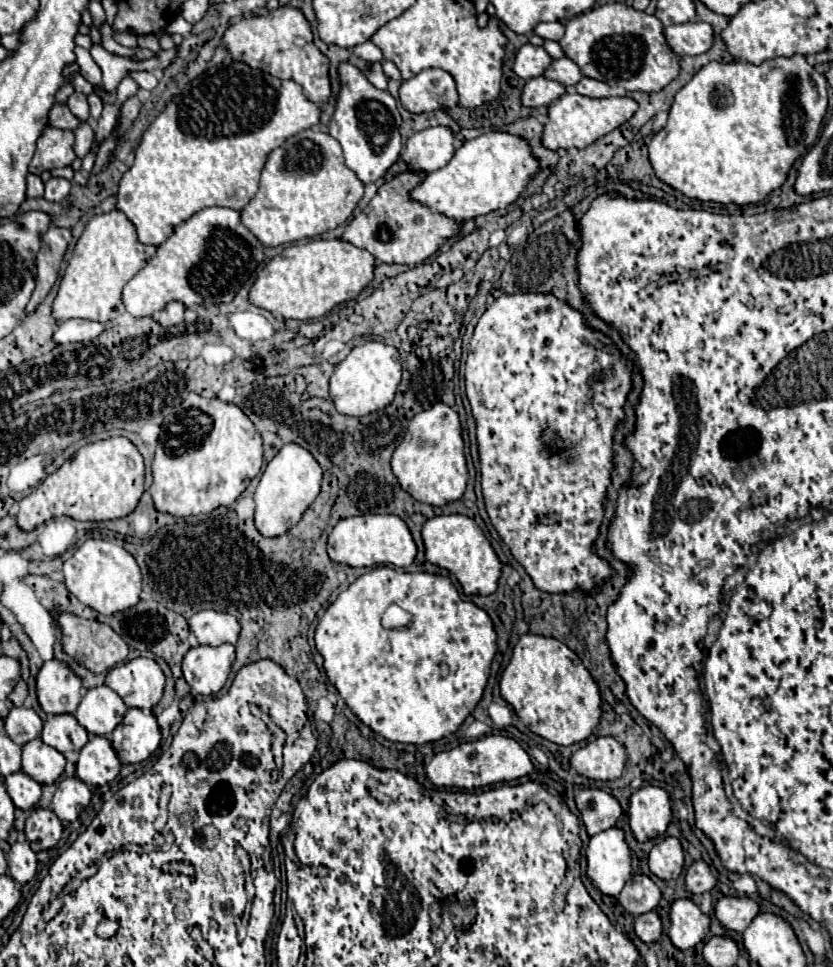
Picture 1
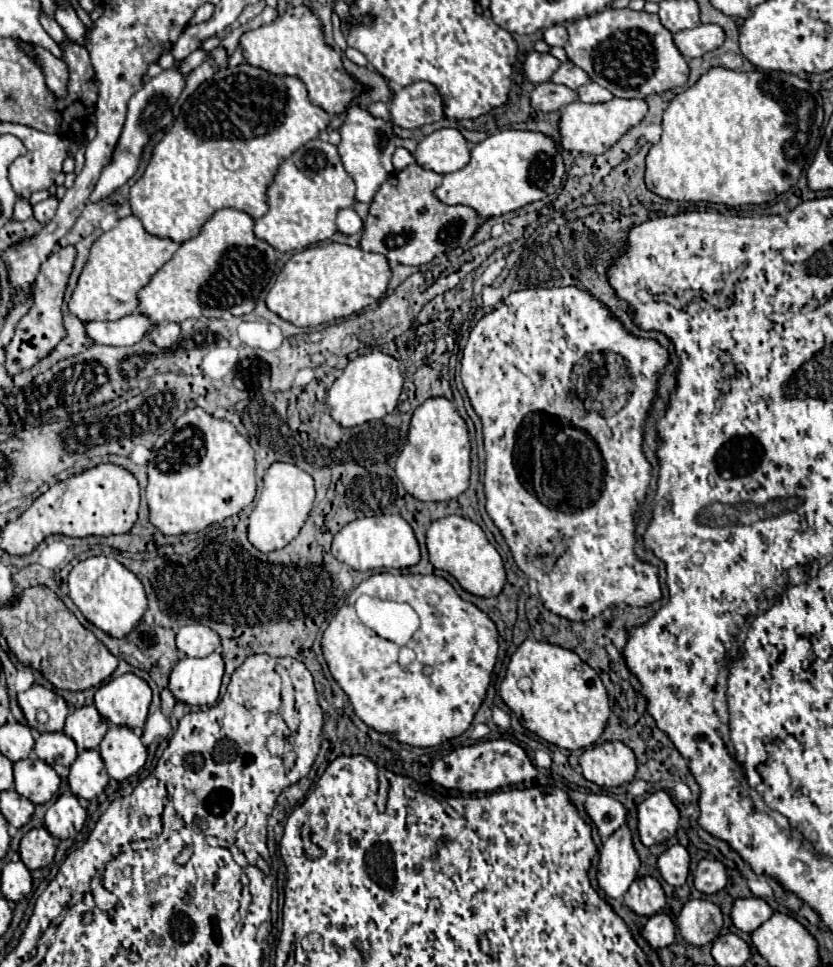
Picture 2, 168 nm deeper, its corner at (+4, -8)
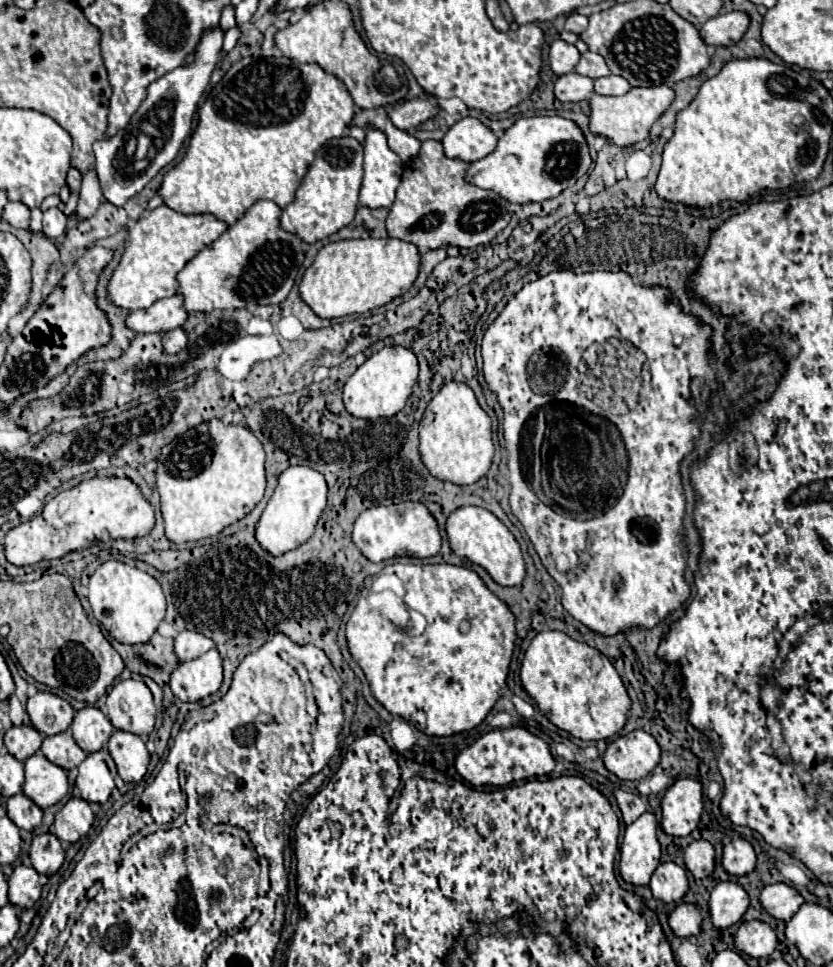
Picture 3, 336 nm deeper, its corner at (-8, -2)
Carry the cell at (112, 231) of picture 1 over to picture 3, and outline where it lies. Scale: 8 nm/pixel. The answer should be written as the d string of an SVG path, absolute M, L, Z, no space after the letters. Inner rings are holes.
M162 205L154 211L142 215L130 229L128 229L128 247L122 255L120 265L116 267L110 285L108 297L114 305L124 309L144 309L150 307L154 301L172 297L178 293L178 271L204 247L214 243L230 225L210 217L208 213L202 215L182 215L174 213L174 209Z

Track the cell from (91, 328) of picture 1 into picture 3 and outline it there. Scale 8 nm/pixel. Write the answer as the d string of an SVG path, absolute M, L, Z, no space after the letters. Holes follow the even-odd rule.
M174 295L156 301L148 309L138 309L128 315L128 327L136 333L164 333L182 327L188 319L186 309L182 309L182 295Z

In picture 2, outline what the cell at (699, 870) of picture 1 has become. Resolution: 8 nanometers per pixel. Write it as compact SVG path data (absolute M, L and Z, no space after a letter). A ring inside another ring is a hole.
M702 859L694 871L694 889L712 895L726 885L726 867L716 859Z

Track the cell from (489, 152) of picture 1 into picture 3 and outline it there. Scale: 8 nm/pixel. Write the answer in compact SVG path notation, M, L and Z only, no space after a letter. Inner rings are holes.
M528 117L528 119L518 119L508 131L504 131L504 135L498 139L498 147L490 155L470 163L466 181L482 189L492 189L512 203L544 201L556 197L566 187L572 187L576 179L580 179L588 171L590 163L592 159L590 159L586 137L574 121L566 117Z

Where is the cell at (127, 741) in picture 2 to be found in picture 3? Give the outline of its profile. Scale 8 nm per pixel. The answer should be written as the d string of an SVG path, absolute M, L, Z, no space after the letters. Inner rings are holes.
M114 731L108 741L108 751L116 763L122 781L126 783L142 781L142 777L146 775L150 753L146 749L146 743L138 735Z

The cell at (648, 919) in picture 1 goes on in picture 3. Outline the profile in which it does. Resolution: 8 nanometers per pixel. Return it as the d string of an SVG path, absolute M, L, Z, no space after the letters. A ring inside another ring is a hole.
M682 903L670 913L668 923L678 937L692 937L702 929L702 915L694 903Z

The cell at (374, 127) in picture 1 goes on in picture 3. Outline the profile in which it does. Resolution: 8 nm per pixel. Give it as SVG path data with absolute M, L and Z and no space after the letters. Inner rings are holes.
M368 129L364 141L364 183L360 189L360 205L370 209L390 207L402 177L402 159L388 147L386 135Z

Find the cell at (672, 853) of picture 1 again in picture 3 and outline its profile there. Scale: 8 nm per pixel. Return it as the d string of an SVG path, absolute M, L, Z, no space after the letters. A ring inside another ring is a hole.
M704 839L690 843L688 849L684 851L684 863L686 863L686 869L696 879L710 877L716 869L716 851L714 851L712 843L708 843Z

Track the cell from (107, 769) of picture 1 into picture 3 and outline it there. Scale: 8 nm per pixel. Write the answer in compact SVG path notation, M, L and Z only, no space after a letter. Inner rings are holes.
M108 749L90 753L78 767L76 787L80 797L88 803L106 803L114 789L116 765Z

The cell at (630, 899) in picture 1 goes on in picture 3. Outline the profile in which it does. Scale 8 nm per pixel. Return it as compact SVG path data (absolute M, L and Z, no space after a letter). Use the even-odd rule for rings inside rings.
M674 861L660 863L652 875L650 889L652 889L654 897L664 903L680 901L688 891L688 875L686 875L684 867L676 865Z

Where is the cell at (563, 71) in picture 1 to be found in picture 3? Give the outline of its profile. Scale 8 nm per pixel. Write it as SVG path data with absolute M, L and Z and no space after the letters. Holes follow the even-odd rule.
M586 51L578 65L576 65L576 73L580 75L586 75L590 79L598 79L598 77L604 77L604 75L610 75L610 67L606 65L604 57L598 55L598 53L592 53L592 51Z

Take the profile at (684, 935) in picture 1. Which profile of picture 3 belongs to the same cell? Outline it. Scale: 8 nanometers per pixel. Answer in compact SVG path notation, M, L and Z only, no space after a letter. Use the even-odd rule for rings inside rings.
M720 881L710 893L710 917L716 929L726 929L742 919L750 905L750 897L736 881Z

